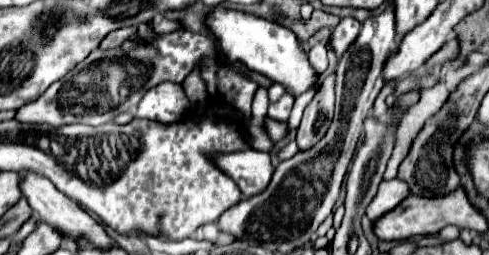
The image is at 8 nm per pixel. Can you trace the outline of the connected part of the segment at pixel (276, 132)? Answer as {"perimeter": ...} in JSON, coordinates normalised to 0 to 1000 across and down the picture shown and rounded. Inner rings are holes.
{"perimeter":[[[544,459],[542,490],[550,545],[554,545],[558,561],[566,561],[566,553],[579,545],[579,537],[587,537],[587,514],[591,514],[591,490],[587,490],[587,478],[569,478]]]}

